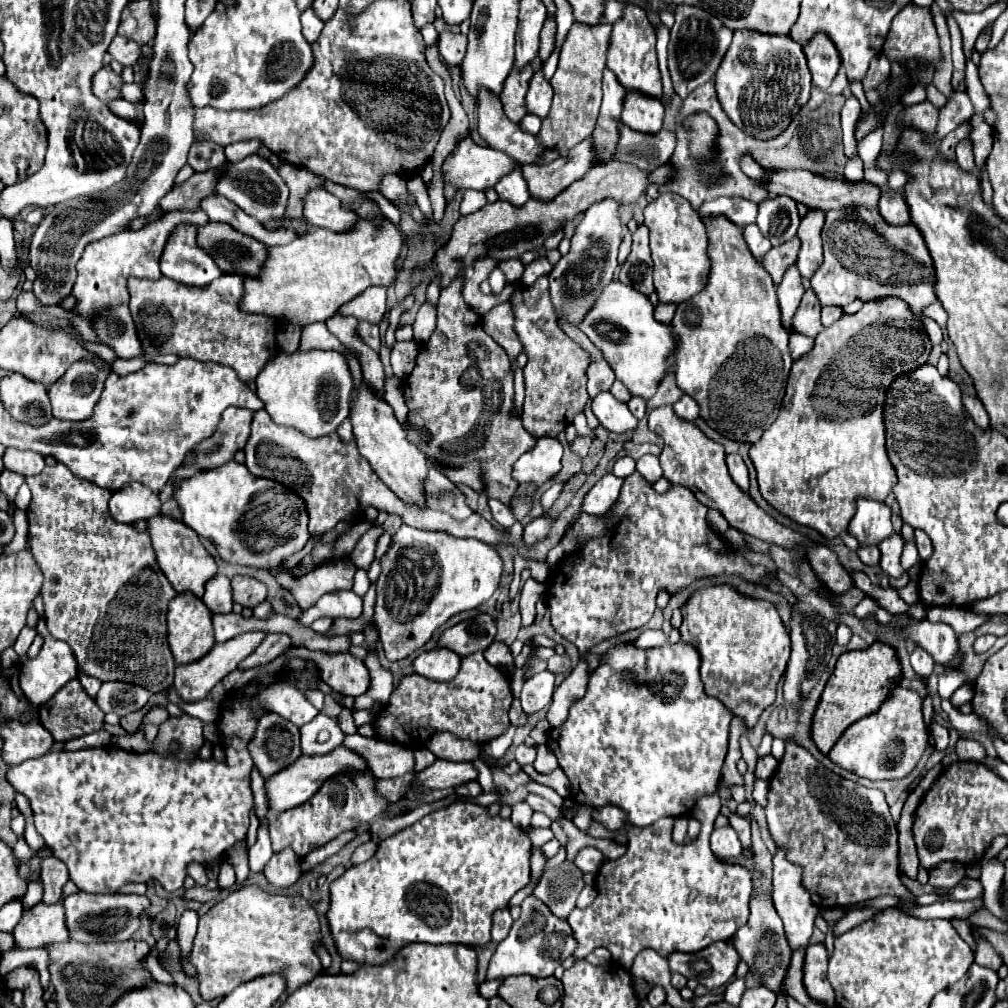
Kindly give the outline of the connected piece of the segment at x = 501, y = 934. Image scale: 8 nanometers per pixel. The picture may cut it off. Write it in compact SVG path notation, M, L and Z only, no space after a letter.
M497 911L497 913L493 915L493 929L491 929L491 941L493 941L493 943L499 943L499 941L503 941L503 939L505 939L505 937L509 935L511 923L513 923L513 919L511 919L509 911Z

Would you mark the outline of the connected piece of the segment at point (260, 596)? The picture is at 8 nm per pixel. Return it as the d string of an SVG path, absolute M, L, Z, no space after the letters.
M237 575L237 577L231 579L231 585L233 585L235 603L239 603L243 607L249 607L249 609L257 607L267 597L267 587L263 583L259 583L257 579Z

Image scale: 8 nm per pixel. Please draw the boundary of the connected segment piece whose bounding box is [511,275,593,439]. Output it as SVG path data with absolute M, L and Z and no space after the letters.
M539 277L533 287L525 287L525 295L521 289L511 299L515 311L515 331L523 343L523 349L529 357L529 363L523 369L525 377L525 405L523 405L523 425L527 433L533 433L535 439L541 437L557 437L577 413L585 409L589 399L585 383L587 383L587 367L591 365L591 355L569 339L561 327L557 325L557 311L553 309L553 301L549 297L547 277Z

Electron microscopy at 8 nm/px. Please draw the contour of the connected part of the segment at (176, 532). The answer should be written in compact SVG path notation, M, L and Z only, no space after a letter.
M157 515L157 517L149 519L147 523L149 523L149 535L153 541L157 563L161 567L161 571L165 573L165 577L169 579L169 583L173 585L173 589L177 593L189 591L201 599L203 591L205 591L205 583L217 575L217 565L215 565L215 559L201 545L197 533L193 529L189 529L185 523L175 521L167 515Z

